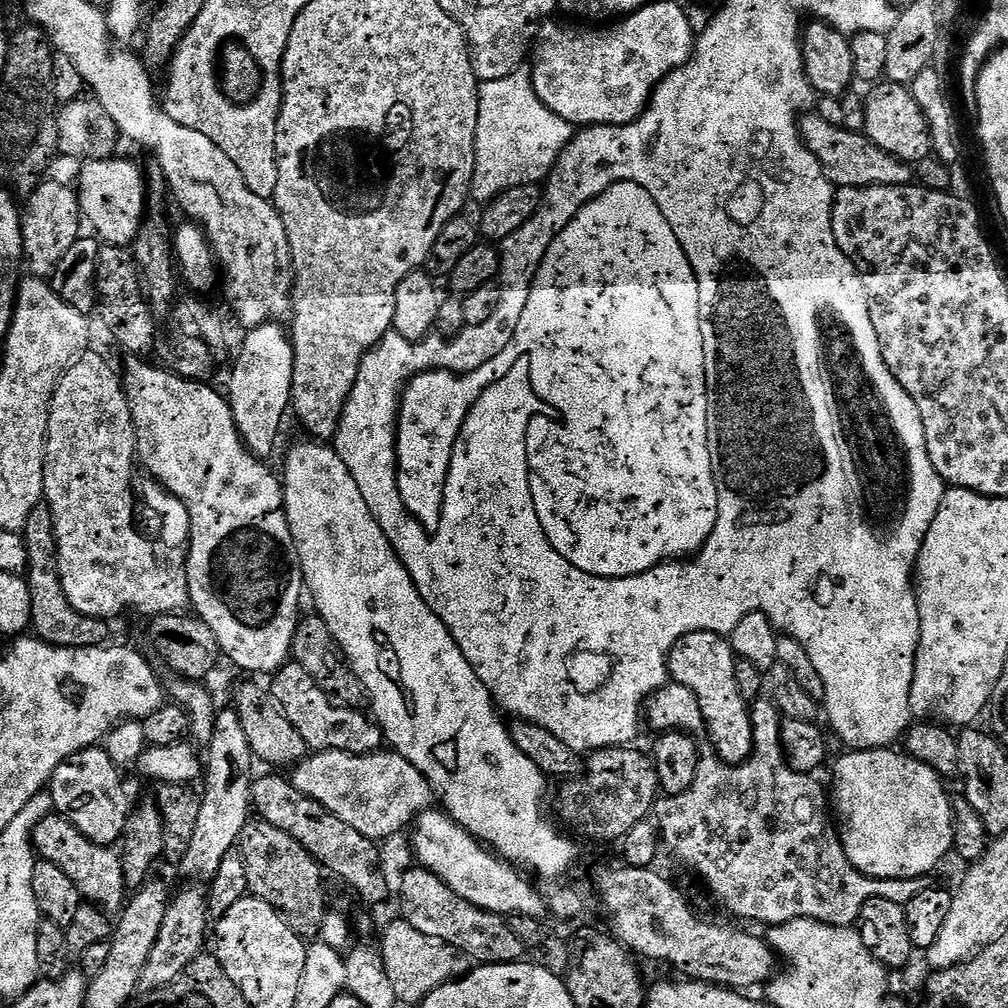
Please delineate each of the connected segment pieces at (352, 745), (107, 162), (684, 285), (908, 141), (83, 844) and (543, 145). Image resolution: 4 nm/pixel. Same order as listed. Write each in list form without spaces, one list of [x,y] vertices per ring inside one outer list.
[[[285,664],[275,672],[271,680],[271,696],[278,702],[282,714],[290,718],[290,726],[294,726],[298,734],[302,734],[309,749],[318,752],[349,752],[352,756],[361,756],[379,752],[385,747],[384,731],[371,715],[330,702],[330,698],[326,698],[326,694],[318,690],[318,682],[314,682],[314,678],[310,678],[310,674],[306,674],[300,664]]]
[[[92,158],[80,172],[78,195],[85,221],[92,223],[97,237],[108,246],[128,246],[136,239],[146,215],[146,176],[136,164],[117,158]]]
[[[628,180],[612,188],[604,200],[596,200],[592,208],[584,208],[580,220],[576,220],[576,224],[552,244],[552,252],[548,252],[548,260],[544,260],[544,272],[540,272],[536,289],[530,290],[523,315],[520,324],[532,328],[532,332],[528,332],[528,345],[534,350],[532,376],[540,380],[538,391],[544,400],[556,404],[562,422],[568,427],[568,432],[559,432],[556,424],[544,424],[544,420],[532,424],[528,481],[538,522],[542,522],[550,546],[554,546],[554,550],[578,570],[591,576],[602,576],[605,580],[637,576],[660,564],[676,562],[699,552],[718,522],[718,490],[708,441],[710,389],[706,382],[706,354],[702,350],[702,326],[698,314],[698,278],[690,266],[690,258],[686,258],[686,250],[682,250],[682,242],[678,242],[674,230],[670,230],[670,222],[666,222],[662,210],[658,210],[658,202],[654,202],[642,186]]]
[[[880,82],[871,90],[864,101],[866,126],[863,135],[874,142],[886,154],[894,154],[894,158],[905,160],[913,166],[922,158],[933,155],[930,126],[926,122],[926,114],[922,114],[922,106],[914,102],[911,87]]]
[[[53,814],[42,818],[42,822],[32,832],[32,842],[37,857],[46,862],[54,862],[78,886],[81,897],[87,903],[95,904],[109,914],[116,914],[126,903],[126,893],[129,891],[126,878],[122,874],[120,852],[115,847],[106,844],[95,844],[82,834],[67,818]]]
[[[517,70],[506,78],[485,80],[480,84],[476,165],[471,199],[487,202],[514,186],[547,181],[562,150],[572,141],[574,126],[558,118],[538,98],[528,70]]]

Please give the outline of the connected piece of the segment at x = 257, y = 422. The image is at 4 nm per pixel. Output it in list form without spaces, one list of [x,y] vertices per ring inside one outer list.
[[[280,322],[247,329],[245,344],[235,354],[231,368],[226,383],[226,399],[232,408],[238,434],[252,453],[268,458],[276,448],[284,415],[289,415],[292,402],[294,350],[289,329]]]

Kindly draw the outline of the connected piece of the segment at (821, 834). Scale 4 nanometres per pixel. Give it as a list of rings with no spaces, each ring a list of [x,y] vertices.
[[[761,698],[751,705],[750,711],[752,714],[752,734],[754,737],[754,747],[751,757],[742,764],[726,764],[717,756],[715,748],[711,746],[701,747],[697,762],[697,777],[694,778],[693,785],[680,796],[669,796],[661,799],[654,812],[654,816],[660,819],[660,822],[658,821],[658,828],[662,833],[663,843],[665,845],[668,843],[669,850],[686,867],[693,868],[708,883],[709,890],[720,899],[720,904],[726,911],[733,912],[740,920],[757,920],[758,923],[764,924],[763,926],[785,924],[791,920],[817,920],[835,928],[847,928],[859,921],[862,906],[866,906],[866,902],[870,898],[885,898],[889,899],[890,902],[898,902],[905,905],[916,894],[920,894],[922,891],[934,886],[932,878],[928,876],[916,877],[914,879],[874,879],[858,871],[853,866],[853,863],[850,862],[850,858],[846,858],[837,825],[833,823],[830,817],[830,800],[826,795],[825,789],[824,792],[820,789],[820,784],[815,780],[817,778],[815,775],[794,771],[788,765],[787,758],[784,757],[782,742],[780,741],[782,717],[778,709],[766,698]]]

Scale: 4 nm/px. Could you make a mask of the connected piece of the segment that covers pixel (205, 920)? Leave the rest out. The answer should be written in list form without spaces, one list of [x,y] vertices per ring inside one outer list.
[[[188,886],[171,897],[166,919],[162,921],[162,930],[158,934],[158,942],[154,942],[154,950],[150,950],[150,958],[142,970],[140,988],[150,993],[156,988],[166,986],[190,966],[205,951],[204,939],[210,936],[210,917],[208,914],[208,894],[203,887]]]

